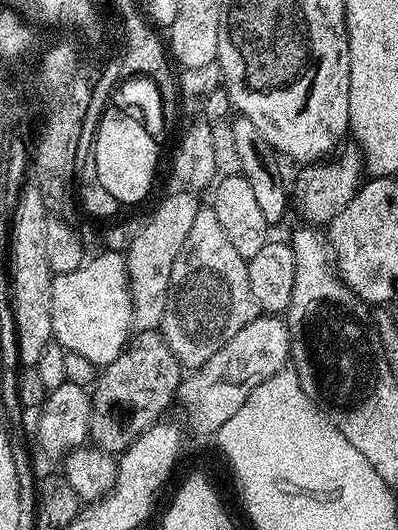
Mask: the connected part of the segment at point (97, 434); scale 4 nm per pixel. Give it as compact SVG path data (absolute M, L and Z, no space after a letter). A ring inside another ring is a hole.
M158 329L139 330L130 339L129 345L120 352L117 360L113 360L108 366L102 367L91 394L91 432L90 441L100 450L108 450L116 456L127 449L127 445L136 436L154 422L160 421L163 414L171 406L171 401L176 401L181 385L181 367L177 356L173 354L162 333Z

